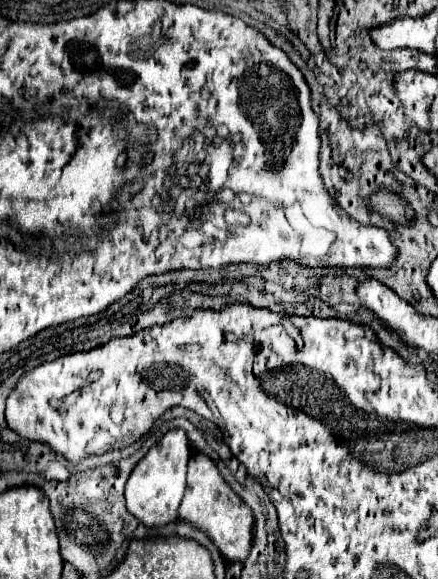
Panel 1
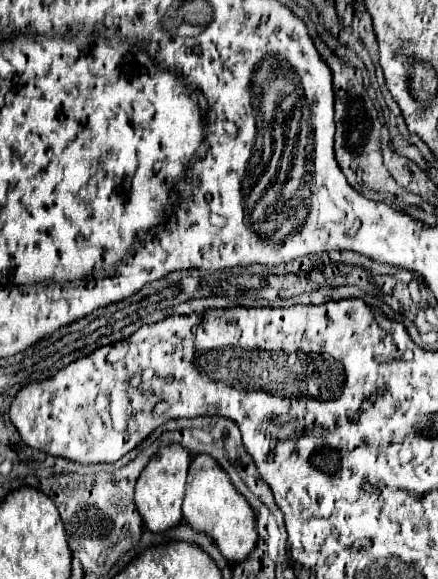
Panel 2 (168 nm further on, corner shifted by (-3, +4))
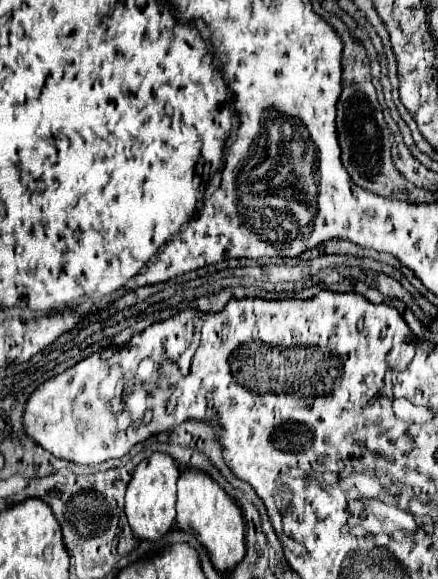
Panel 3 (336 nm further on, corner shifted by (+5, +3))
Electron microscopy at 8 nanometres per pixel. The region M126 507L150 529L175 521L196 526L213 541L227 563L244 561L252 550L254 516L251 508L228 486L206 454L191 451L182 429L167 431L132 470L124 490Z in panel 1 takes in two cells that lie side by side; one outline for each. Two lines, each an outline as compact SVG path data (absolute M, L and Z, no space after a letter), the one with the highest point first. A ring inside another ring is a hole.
M173 429L152 445L132 470L124 490L126 507L147 528L155 530L178 521L178 509L186 492L186 470L192 453L184 431Z
M193 452L188 461L186 492L178 509L178 521L203 530L227 563L244 561L251 553L254 528L251 508L228 486L206 454Z

